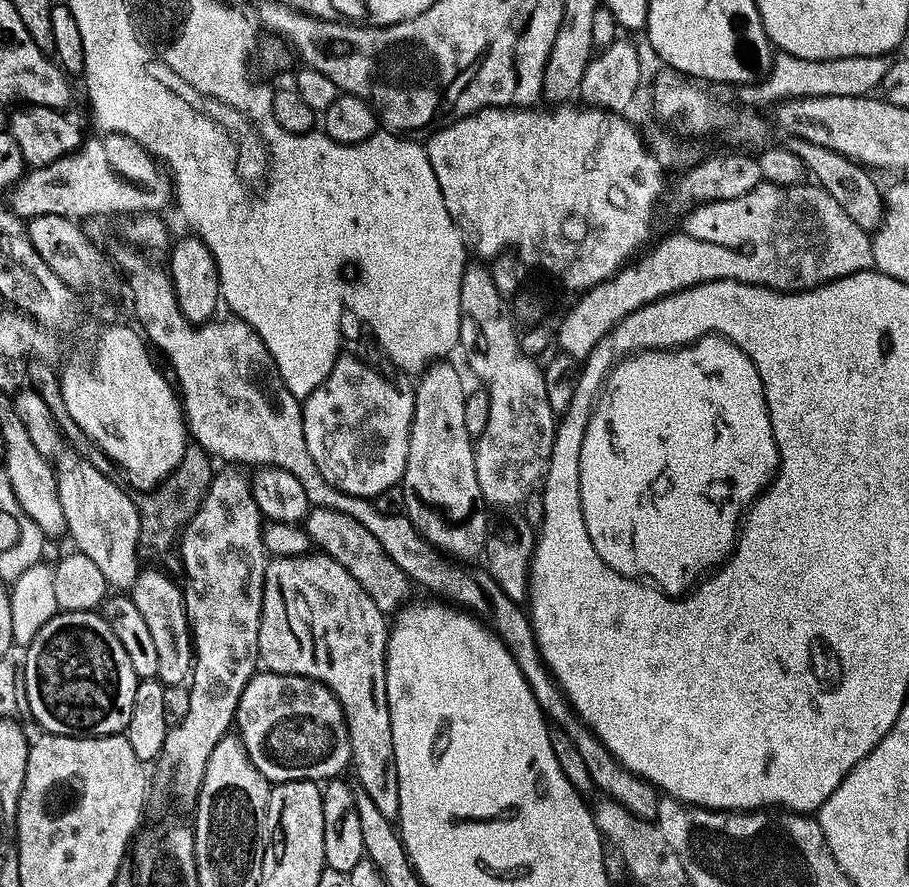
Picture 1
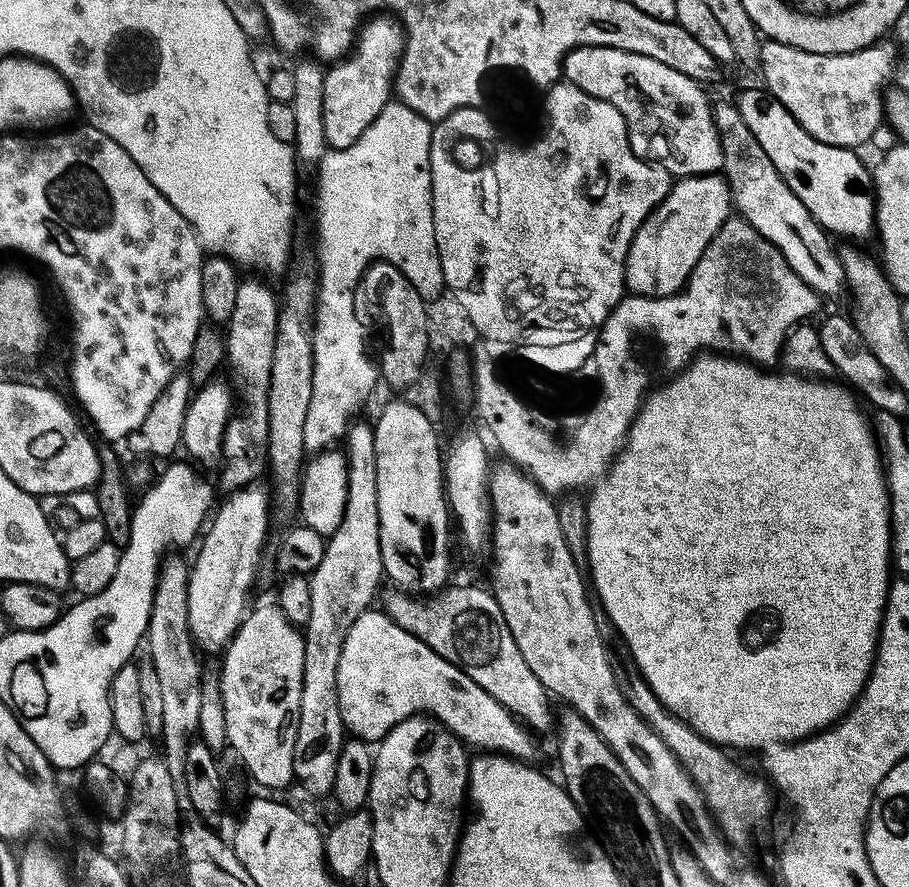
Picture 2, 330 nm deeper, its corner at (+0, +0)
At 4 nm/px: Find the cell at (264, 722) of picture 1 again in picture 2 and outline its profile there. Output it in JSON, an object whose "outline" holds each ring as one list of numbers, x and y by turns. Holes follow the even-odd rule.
{"outline":[[376,611,360,613,350,626,336,667,338,706,345,729,353,737,379,742,395,724,424,713,439,720,457,740,480,748,476,750,535,761,533,733,502,702,396,624,391,615]]}

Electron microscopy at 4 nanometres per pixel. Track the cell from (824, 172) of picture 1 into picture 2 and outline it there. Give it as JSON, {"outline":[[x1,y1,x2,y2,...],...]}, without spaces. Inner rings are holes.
{"outline":[[606,46,575,48,564,58,562,76,567,83,578,86,578,90,602,102,610,102,610,106,617,108,628,124,628,139,632,141,632,149,637,156,660,165,673,177,710,175,723,169,724,155,712,117,713,105,708,104,708,96,704,93,707,91,697,80,686,78,686,74,678,74,678,70,670,70,670,66,662,66,662,62,654,62,654,58]]}

